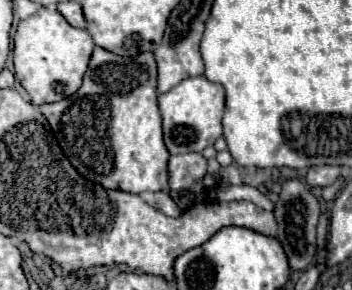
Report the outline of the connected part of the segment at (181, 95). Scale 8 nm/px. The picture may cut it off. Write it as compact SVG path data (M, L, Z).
M204 75L188 77L172 87L168 93L158 95L158 107L162 113L164 125L164 143L172 155L202 151L208 145L214 145L222 137L222 113L224 113L224 87L220 83L208 81Z

